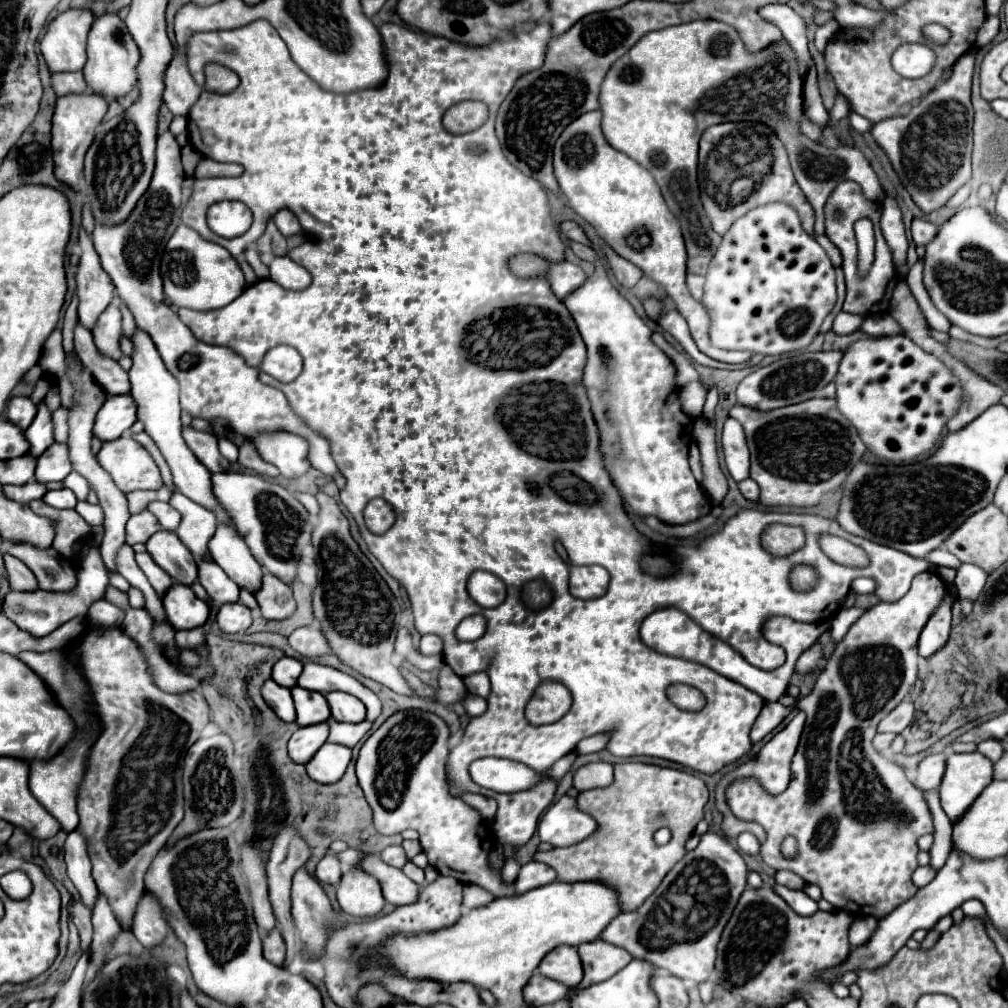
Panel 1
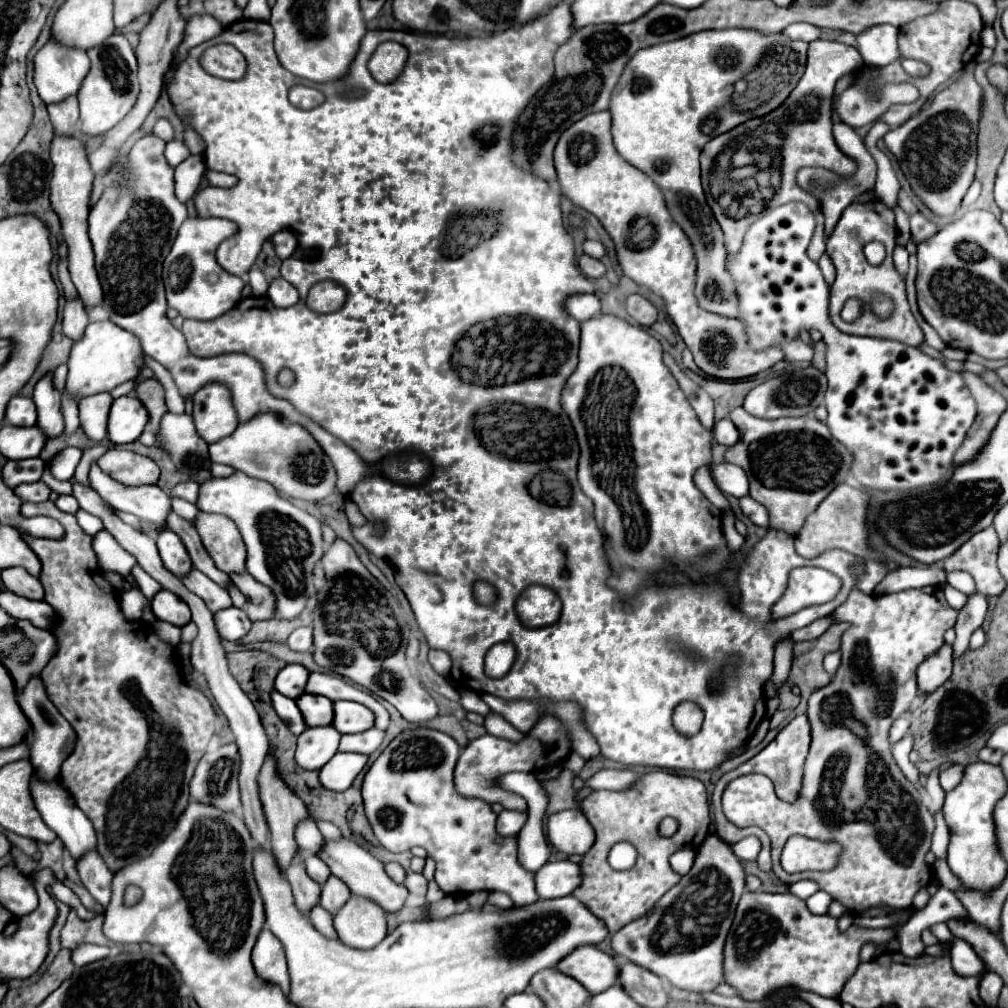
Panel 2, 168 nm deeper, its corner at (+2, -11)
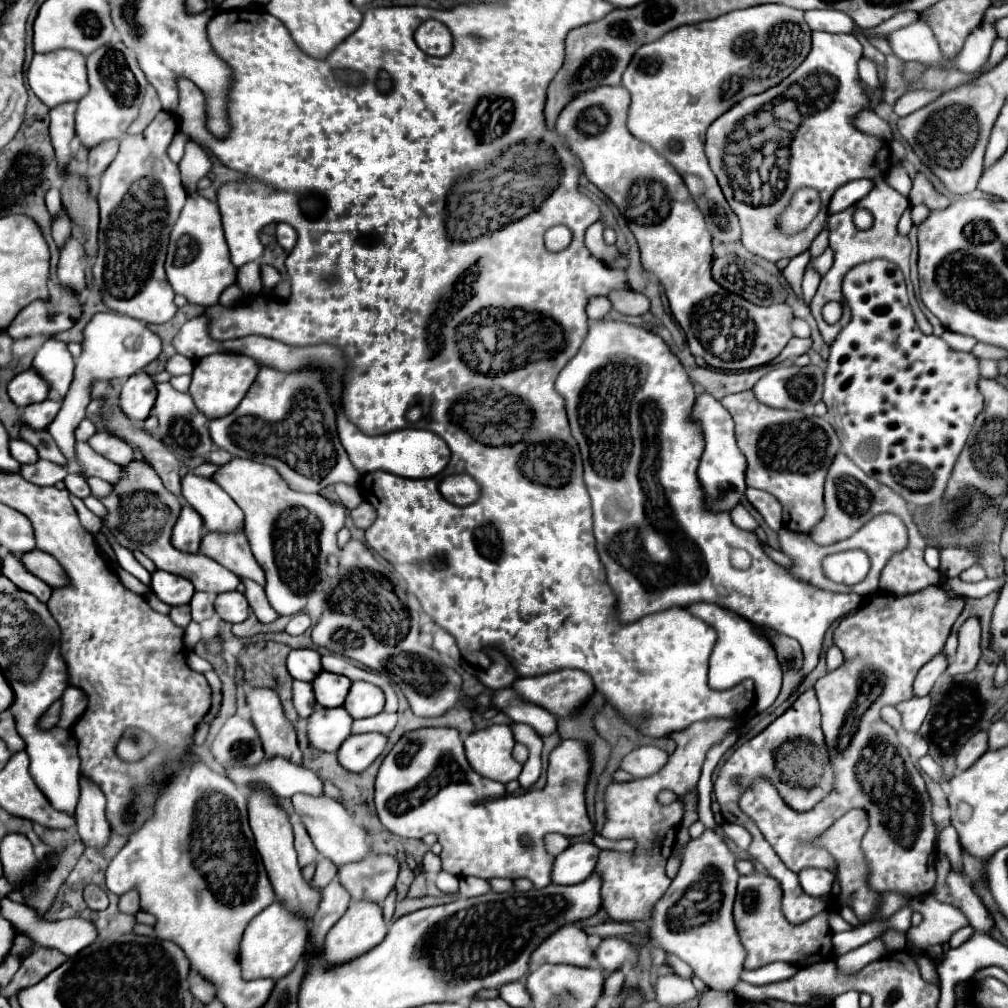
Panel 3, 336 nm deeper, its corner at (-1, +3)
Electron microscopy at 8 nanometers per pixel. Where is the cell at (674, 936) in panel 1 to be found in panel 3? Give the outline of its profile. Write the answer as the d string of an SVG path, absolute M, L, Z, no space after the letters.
M709 829L699 839L689 841L681 849L677 877L659 899L649 919L649 931L655 945L681 957L709 989L719 991L733 991L747 957L733 921L733 901L739 879L735 861L737 857L729 851L725 841Z

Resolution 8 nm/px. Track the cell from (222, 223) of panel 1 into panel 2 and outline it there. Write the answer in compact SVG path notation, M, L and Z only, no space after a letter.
M186 219L178 231L178 237L172 245L164 261L164 285L168 307L176 309L186 319L200 319L210 321L226 311L234 309L236 303L242 299L242 279L224 271L216 261L216 247L224 239L232 237L238 228L236 223L228 223L226 219Z

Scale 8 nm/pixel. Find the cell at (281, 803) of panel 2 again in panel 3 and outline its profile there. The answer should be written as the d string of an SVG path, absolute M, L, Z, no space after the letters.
M255 687L247 693L251 721L255 723L265 755L283 755L293 763L301 761L295 727L285 717L279 695L269 687Z

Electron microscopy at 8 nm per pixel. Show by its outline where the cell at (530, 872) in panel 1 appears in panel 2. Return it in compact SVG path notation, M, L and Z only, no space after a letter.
M570 861L546 863L534 873L534 881L540 899L566 897L580 885L580 869Z

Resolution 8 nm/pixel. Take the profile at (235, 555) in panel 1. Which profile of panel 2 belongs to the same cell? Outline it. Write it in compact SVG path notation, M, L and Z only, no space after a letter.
M200 513L196 529L208 555L220 571L228 575L246 573L246 545L232 519L224 515Z

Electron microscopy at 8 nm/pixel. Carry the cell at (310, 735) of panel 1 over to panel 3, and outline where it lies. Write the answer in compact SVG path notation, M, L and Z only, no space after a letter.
M319 707L309 717L307 735L315 749L335 753L341 747L341 743L351 735L351 725L353 717L343 707Z

